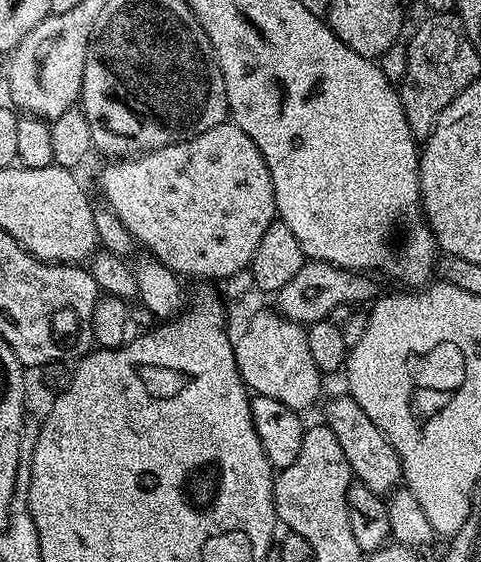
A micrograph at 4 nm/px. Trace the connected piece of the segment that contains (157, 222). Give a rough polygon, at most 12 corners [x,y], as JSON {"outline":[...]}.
{"outline":[[233,121],[110,161],[105,206],[179,277],[247,270],[272,177]]}

